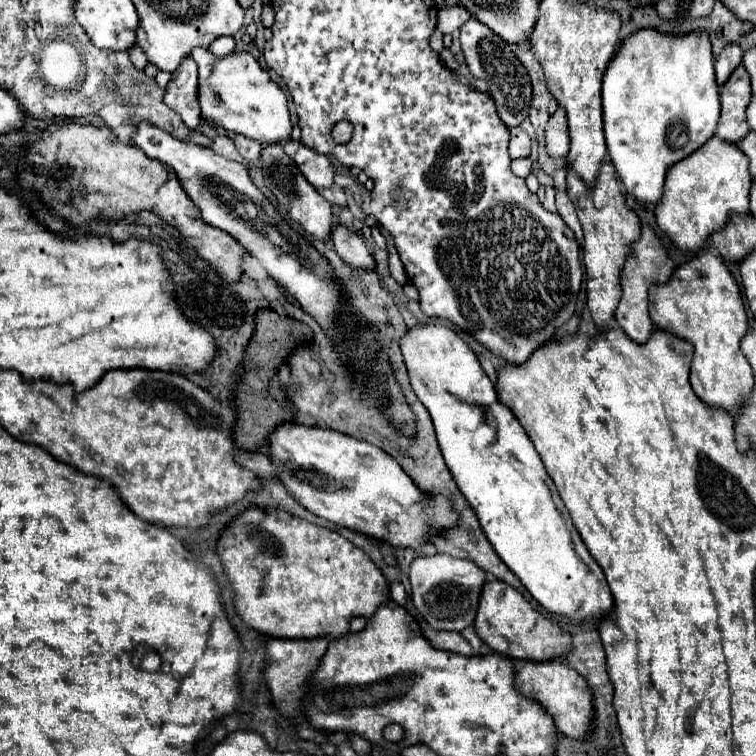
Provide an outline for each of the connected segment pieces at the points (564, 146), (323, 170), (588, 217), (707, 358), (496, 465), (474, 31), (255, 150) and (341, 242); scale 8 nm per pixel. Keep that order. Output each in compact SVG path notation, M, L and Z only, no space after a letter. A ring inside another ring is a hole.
M559 107L545 129L545 141L547 151L553 157L565 157L569 153L569 129L567 129L567 113L563 107Z
M285 141L283 143L285 153L299 165L301 173L305 175L305 179L315 187L315 189L323 189L323 187L331 187L333 185L333 175L335 175L335 167L331 165L329 157L299 143L299 141Z
M609 161L601 165L593 187L587 187L579 175L567 169L567 195L577 207L577 215L585 233L583 263L587 271L587 307L595 325L599 329L609 329L615 313L613 309L619 301L619 267L623 265L631 243L639 239L641 221L637 213L627 205L615 167Z
M701 251L687 263L679 265L667 283L651 285L649 313L655 327L671 331L695 345L689 379L701 401L735 413L753 383L749 363L739 349L749 323L739 285L723 257Z
M419 325L409 329L401 337L401 353L413 391L431 413L445 463L451 469L461 493L479 515L481 527L503 563L521 579L527 591L555 615L563 615L571 621L583 621L589 617L601 619L605 613L609 613L613 609L613 597L601 567L581 541L579 531L575 529L563 501L559 499L559 493L547 475L531 439L515 415L497 401L495 387L481 369L477 355L455 329L445 325Z
M475 17L467 19L459 27L459 31L461 31L459 39L461 39L461 49L465 53L465 63L477 79L485 79L489 83L489 95L497 105L497 113L501 121L507 127L521 125L531 105L531 83L525 67L519 63L511 47L503 39L499 39L499 35L495 35L487 25L479 23Z
M235 135L235 147L239 149L239 153L253 165L259 163L259 155L261 155L261 145L253 139L247 139L245 135Z
M337 223L333 225L329 239L335 251L341 255L341 259L347 259L347 263L355 263L355 267L369 267L369 269L375 267L375 259L367 251L367 245L357 231L351 231L345 225Z

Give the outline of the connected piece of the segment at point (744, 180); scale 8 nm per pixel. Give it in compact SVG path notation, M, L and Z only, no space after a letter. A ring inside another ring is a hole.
M711 137L693 155L669 167L663 199L655 207L657 225L681 251L699 251L711 231L717 231L727 223L731 211L749 211L751 183L753 179L749 175L749 159L739 149L739 145Z

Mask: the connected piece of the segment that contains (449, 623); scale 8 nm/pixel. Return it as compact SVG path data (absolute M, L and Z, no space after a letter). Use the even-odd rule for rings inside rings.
M437 553L433 557L417 557L411 563L411 597L419 613L433 629L463 631L473 625L481 589L487 583L487 575L475 563L467 559L455 559L449 553Z

